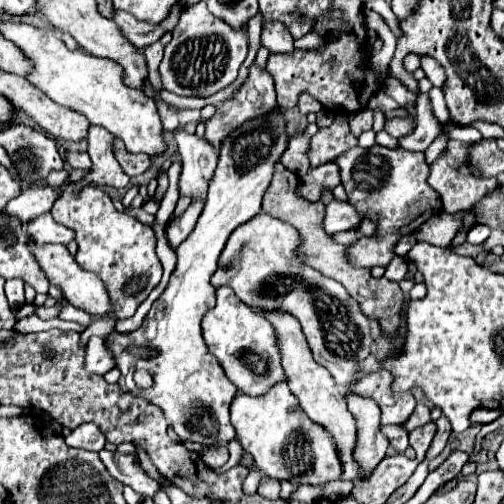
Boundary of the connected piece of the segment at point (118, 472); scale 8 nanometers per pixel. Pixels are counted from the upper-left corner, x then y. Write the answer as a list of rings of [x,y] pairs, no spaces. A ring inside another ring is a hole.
[[[101,450],[99,456],[101,456],[103,464],[107,466],[109,474],[113,478],[117,478],[119,482],[131,486],[135,492],[139,492],[147,498],[153,498],[159,492],[157,482],[151,480],[139,466],[133,464],[133,456],[119,454],[119,452],[107,452],[107,450]]]

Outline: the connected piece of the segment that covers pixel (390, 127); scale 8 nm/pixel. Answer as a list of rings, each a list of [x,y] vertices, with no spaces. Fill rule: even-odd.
[[[393,116],[389,120],[385,120],[385,132],[389,132],[393,138],[399,138],[399,136],[405,136],[413,130],[413,124],[411,120],[405,120],[405,118],[399,118],[399,116]]]

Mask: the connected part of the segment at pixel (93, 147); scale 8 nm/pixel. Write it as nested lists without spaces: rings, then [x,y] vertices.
[[[90,126],[86,140],[92,167],[87,182],[97,182],[101,186],[113,186],[113,188],[125,188],[129,184],[129,176],[121,170],[119,162],[113,156],[114,138],[103,127]]]

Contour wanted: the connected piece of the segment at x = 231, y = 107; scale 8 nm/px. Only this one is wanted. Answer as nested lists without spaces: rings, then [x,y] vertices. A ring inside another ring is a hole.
[[[255,64],[251,66],[251,72],[249,72],[249,78],[247,82],[241,86],[241,90],[229,98],[227,102],[223,102],[223,106],[213,114],[213,118],[209,118],[207,122],[207,130],[205,130],[205,138],[207,142],[211,142],[215,146],[215,150],[219,152],[221,148],[221,142],[241,124],[245,124],[249,118],[257,118],[259,114],[269,114],[273,110],[279,110],[277,102],[275,102],[275,88],[273,88],[273,78],[269,72],[265,70],[259,70]]]

